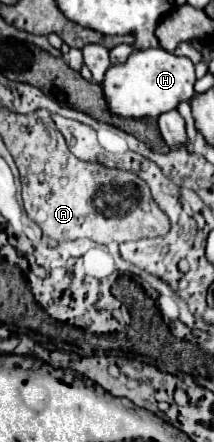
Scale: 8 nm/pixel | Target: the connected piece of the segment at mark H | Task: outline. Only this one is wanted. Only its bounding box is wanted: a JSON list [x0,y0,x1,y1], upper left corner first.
[102,48,198,118]

